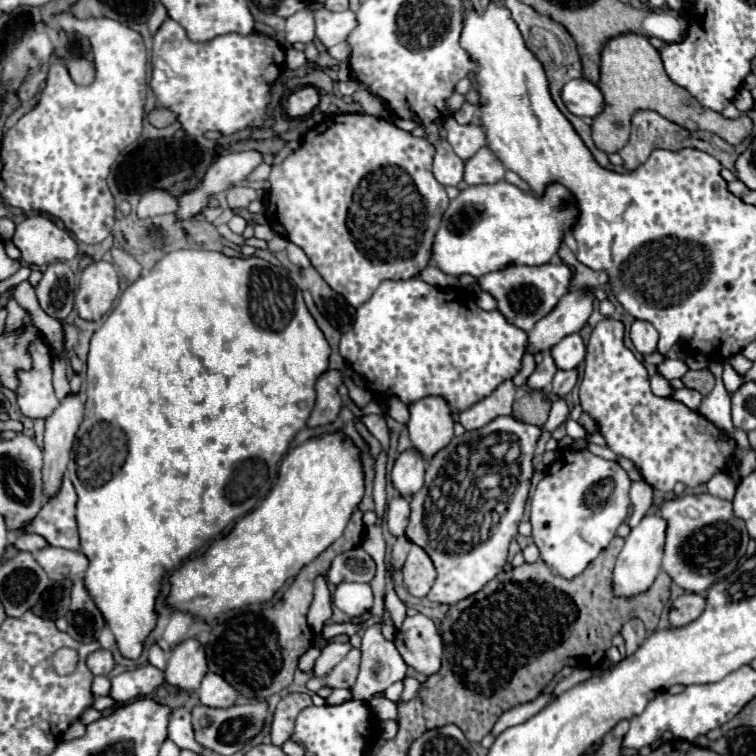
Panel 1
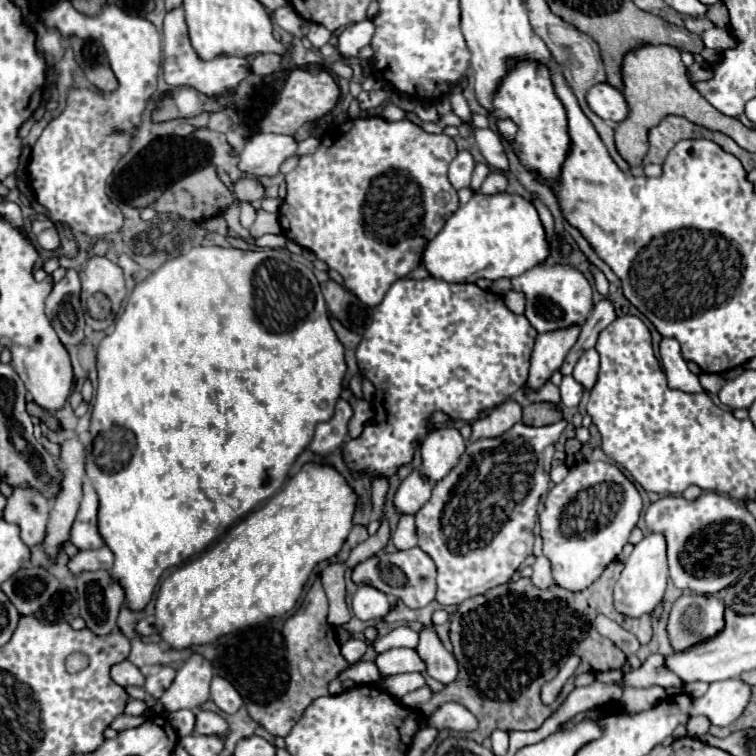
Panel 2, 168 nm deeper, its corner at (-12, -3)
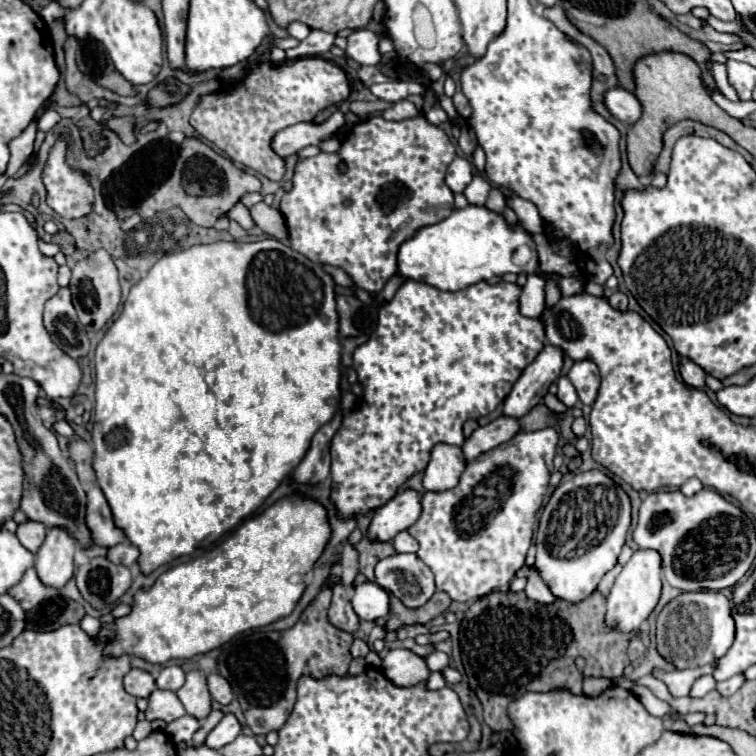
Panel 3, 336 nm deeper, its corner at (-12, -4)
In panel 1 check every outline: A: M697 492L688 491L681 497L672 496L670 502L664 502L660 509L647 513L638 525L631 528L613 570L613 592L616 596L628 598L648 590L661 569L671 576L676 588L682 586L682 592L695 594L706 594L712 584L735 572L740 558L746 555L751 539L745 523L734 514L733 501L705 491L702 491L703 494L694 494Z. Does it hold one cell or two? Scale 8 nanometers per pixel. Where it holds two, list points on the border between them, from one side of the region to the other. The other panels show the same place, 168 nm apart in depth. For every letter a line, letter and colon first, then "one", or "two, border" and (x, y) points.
A: two, border (655, 510), (667, 523), (660, 563), (661, 568)

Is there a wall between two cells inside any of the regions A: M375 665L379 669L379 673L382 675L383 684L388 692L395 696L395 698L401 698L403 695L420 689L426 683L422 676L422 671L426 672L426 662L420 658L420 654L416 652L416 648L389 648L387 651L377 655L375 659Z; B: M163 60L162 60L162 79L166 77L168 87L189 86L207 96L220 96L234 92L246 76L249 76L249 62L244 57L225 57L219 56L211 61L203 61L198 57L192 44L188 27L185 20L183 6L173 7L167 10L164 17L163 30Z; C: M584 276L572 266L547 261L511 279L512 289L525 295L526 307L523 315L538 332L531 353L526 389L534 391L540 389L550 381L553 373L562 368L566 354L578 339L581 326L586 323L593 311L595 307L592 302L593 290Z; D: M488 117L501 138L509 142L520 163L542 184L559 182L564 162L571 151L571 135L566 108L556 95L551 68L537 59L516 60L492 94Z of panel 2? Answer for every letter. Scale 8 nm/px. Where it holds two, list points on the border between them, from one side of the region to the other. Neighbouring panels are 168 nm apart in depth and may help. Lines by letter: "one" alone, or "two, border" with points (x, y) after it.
A: two, border (420, 672), (412, 670), (382, 676)
B: one
C: two, border (580, 326), (573, 325), (538, 334)
D: two, border (493, 122), (499, 118), (509, 118), (513, 122), (516, 129), (509, 142)

